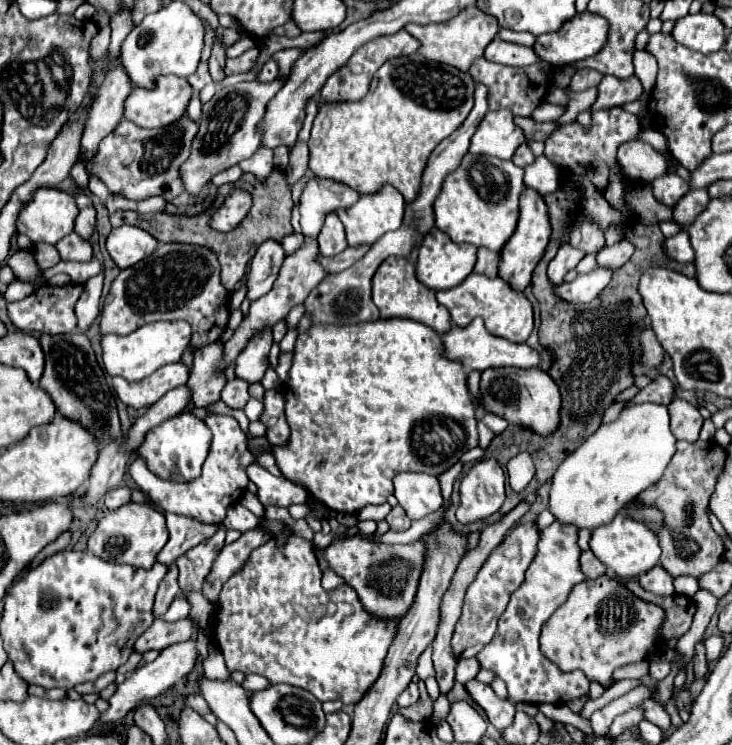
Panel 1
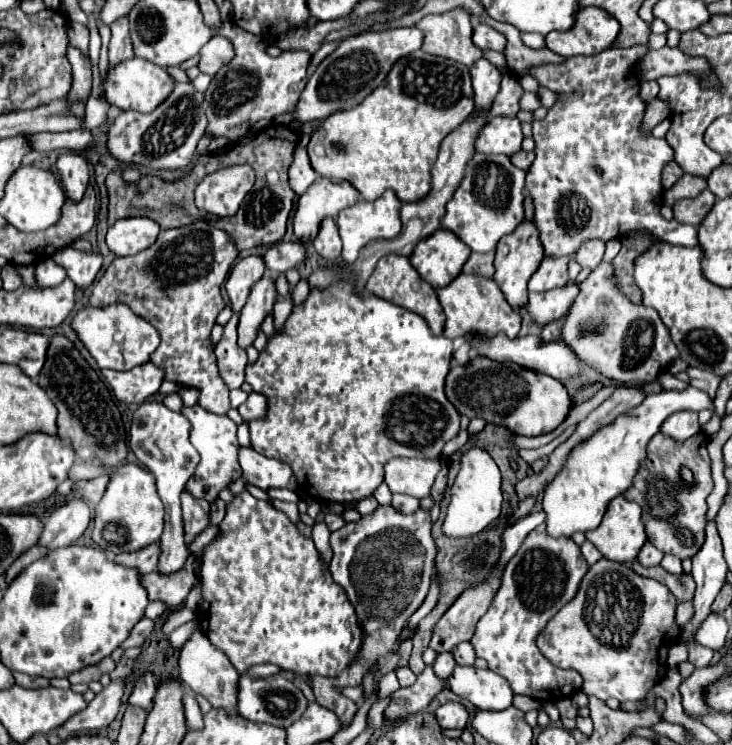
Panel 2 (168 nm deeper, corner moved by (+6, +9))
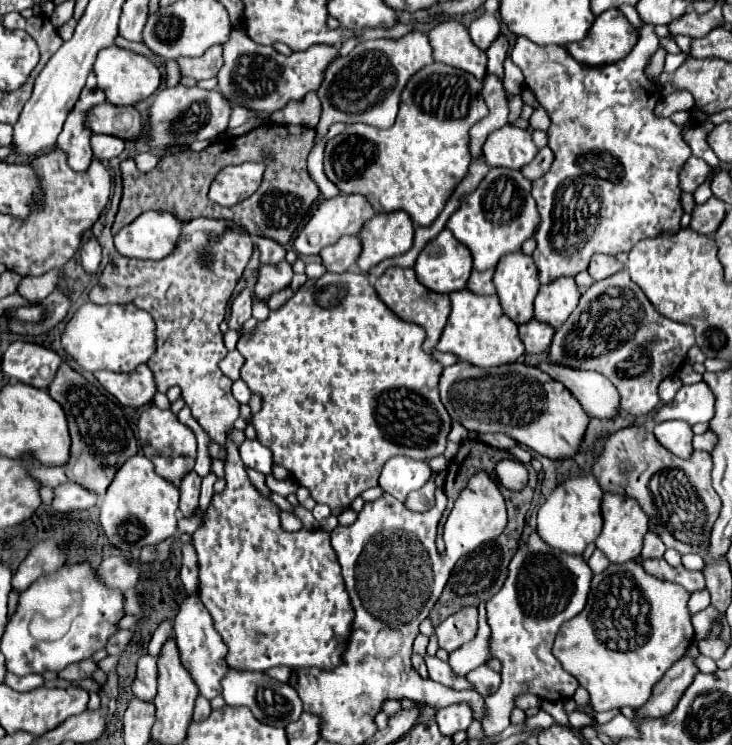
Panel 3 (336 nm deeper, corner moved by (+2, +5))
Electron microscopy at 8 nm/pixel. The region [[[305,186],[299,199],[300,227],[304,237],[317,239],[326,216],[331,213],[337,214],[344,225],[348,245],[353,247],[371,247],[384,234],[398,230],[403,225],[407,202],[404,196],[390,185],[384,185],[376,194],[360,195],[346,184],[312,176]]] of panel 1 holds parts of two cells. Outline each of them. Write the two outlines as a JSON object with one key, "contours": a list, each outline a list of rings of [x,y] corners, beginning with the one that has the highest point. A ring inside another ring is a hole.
{"contours":[[[[311,177],[299,199],[300,227],[304,237],[317,239],[326,216],[353,206],[361,198],[356,190],[330,179]]],[[[384,185],[376,194],[361,195],[361,198],[353,206],[340,209],[335,213],[342,225],[344,225],[348,245],[353,247],[368,245],[368,247],[371,247],[384,234],[401,228],[405,216],[406,203],[404,196],[394,187]]]]}

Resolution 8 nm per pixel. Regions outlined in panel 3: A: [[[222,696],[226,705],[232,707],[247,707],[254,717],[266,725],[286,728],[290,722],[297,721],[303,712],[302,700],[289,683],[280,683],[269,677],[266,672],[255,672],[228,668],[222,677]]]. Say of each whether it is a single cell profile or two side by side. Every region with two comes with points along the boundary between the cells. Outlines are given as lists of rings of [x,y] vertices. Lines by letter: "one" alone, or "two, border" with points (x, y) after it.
A: one

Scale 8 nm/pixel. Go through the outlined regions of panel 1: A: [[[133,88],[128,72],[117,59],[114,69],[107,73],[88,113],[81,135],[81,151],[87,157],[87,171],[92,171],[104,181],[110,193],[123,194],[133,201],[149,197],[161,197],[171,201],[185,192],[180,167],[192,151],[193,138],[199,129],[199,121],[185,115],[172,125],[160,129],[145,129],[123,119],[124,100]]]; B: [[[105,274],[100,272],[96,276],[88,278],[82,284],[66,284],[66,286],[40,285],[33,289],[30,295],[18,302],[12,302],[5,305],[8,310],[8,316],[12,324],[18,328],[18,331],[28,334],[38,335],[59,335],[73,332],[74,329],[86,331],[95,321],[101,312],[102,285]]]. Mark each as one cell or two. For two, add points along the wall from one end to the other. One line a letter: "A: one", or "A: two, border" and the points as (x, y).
A: two, border (122, 118), (99, 142), (97, 150), (89, 159)
B: two, border (83, 285), (81, 294), (74, 306), (77, 328)

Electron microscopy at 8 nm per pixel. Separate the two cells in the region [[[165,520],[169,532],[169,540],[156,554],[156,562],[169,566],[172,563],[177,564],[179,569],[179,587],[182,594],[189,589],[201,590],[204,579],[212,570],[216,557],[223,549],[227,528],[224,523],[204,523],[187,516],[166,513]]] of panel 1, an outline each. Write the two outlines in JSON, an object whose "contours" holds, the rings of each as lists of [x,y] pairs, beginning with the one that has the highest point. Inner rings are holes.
{"contours":[[[[166,513],[169,540],[156,554],[156,562],[169,566],[200,542],[216,533],[217,523],[204,523],[187,516]]],[[[219,523],[212,537],[200,542],[200,545],[194,546],[175,561],[179,569],[178,582],[182,594],[189,589],[202,589],[204,579],[212,570],[218,553],[225,545],[226,531],[224,523]]]]}

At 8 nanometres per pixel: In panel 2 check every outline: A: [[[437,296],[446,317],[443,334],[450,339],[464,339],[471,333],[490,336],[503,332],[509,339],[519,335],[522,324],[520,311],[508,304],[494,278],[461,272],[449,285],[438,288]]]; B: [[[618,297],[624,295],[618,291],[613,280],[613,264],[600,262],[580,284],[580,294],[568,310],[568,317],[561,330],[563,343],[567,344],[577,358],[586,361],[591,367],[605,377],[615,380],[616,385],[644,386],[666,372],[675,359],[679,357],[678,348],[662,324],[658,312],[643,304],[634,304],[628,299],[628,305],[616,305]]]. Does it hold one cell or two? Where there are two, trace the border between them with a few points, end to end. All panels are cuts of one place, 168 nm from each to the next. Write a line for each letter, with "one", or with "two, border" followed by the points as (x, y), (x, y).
A: one
B: one

